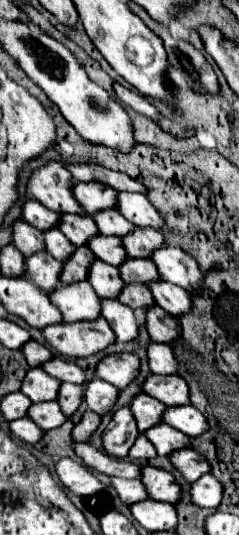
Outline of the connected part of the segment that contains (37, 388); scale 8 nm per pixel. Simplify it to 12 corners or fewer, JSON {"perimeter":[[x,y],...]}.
{"perimeter":[[28,370],[20,390],[32,402],[56,400],[60,380]]}

